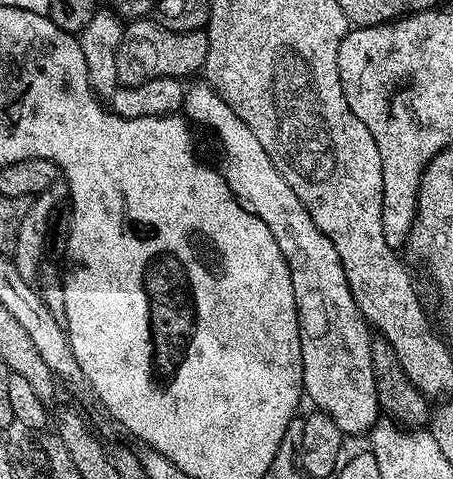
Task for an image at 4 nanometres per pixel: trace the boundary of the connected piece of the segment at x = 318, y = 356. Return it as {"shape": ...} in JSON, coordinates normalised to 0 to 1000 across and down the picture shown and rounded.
{"shape":[[[459,173],[446,177],[419,177],[406,213],[406,236],[422,255],[448,253],[459,267],[472,269],[486,301],[499,309],[499,353],[494,367],[503,390],[517,401],[517,409],[552,438],[600,482],[600,499],[618,514],[618,524],[636,549],[636,566],[645,574],[645,616],[653,624],[653,649],[658,651],[658,681],[662,683],[662,741],[667,743],[667,808],[680,837],[693,843],[695,856],[722,862],[751,891],[757,908],[773,904],[815,906],[817,898],[839,877],[839,848],[834,818],[830,816],[830,791],[821,775],[821,741],[817,716],[821,689],[799,662],[799,651],[786,641],[786,624],[777,624],[777,608],[768,599],[768,582],[759,574],[759,557],[751,549],[751,532],[742,516],[689,466],[689,449],[653,415],[653,399],[636,390],[636,382],[609,357],[600,332],[592,332],[592,315],[574,307],[565,282],[556,282],[547,257],[494,215],[494,207]]]}

